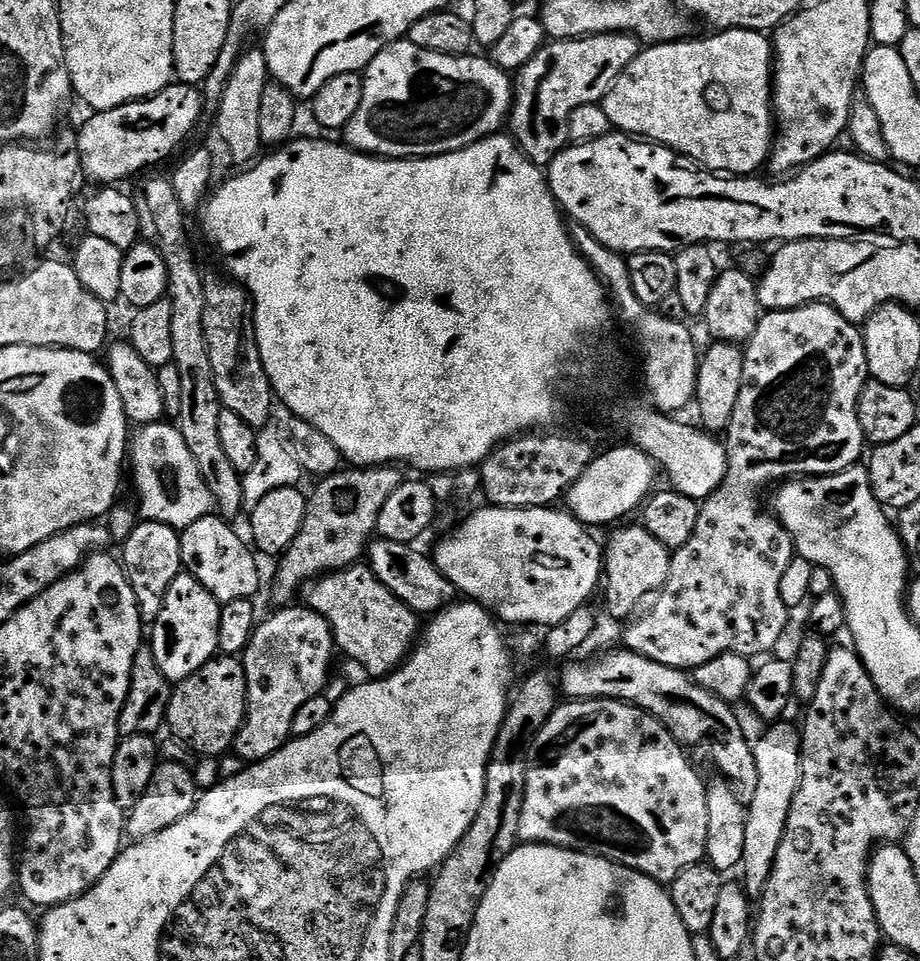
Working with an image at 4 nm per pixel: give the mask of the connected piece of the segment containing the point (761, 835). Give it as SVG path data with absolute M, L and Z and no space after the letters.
M776 722L760 736L760 741L752 744L754 766L758 766L758 786L750 794L752 801L747 801L746 811L746 850L742 850L742 887L749 897L758 898L764 893L770 870L776 861L778 846L790 818L790 806L794 794L798 794L802 758L800 757L801 729L785 722Z

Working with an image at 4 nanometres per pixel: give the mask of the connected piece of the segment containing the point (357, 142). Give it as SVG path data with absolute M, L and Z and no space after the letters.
M395 40L368 63L362 75L364 93L354 118L342 129L342 140L354 152L366 152L377 158L406 160L444 156L499 133L512 110L514 80L492 63L487 55L447 56L422 50L409 40Z

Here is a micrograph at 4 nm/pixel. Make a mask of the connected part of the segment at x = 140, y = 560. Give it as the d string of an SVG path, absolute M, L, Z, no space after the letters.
M144 520L137 523L136 529L130 538L122 541L124 556L122 563L124 573L130 582L130 590L138 602L138 614L145 626L151 626L162 614L162 602L166 598L166 590L170 590L170 582L182 574L182 546L180 545L180 532L175 528L166 526L162 522Z

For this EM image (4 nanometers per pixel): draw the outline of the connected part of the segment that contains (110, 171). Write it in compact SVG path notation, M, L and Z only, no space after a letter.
M173 82L148 100L135 100L114 110L89 115L84 129L78 132L84 176L92 179L96 186L116 186L127 176L162 163L183 146L184 139L205 112L199 87Z

